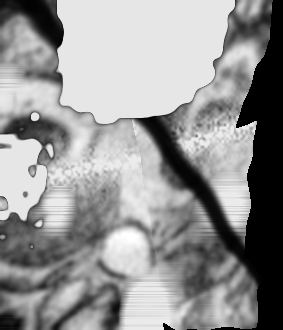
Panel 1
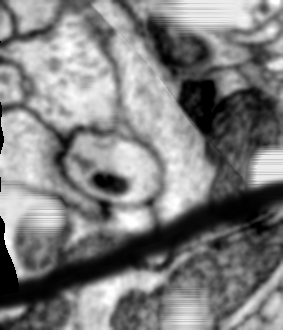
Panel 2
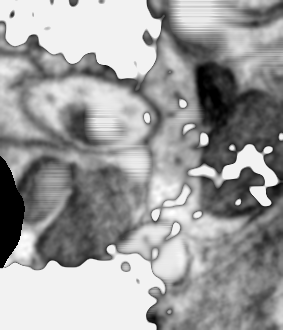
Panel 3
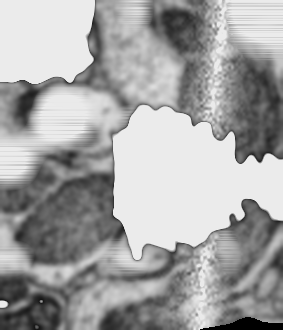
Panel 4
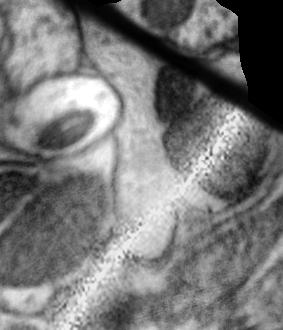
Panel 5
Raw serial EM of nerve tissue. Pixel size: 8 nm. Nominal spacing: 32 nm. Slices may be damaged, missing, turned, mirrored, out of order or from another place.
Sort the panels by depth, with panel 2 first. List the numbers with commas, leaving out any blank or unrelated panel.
2, 4, 5, 3, 1

